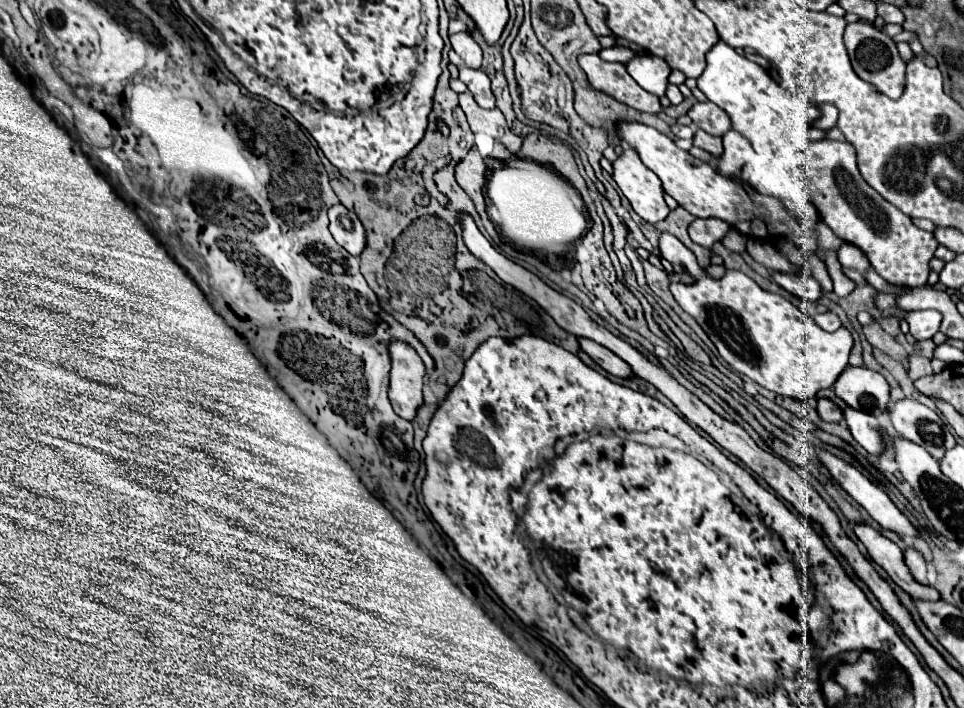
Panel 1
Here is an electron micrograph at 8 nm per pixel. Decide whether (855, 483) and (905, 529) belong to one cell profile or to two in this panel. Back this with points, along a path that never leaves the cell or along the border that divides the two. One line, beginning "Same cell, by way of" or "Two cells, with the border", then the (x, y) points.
Same cell, by way of (877, 503)

